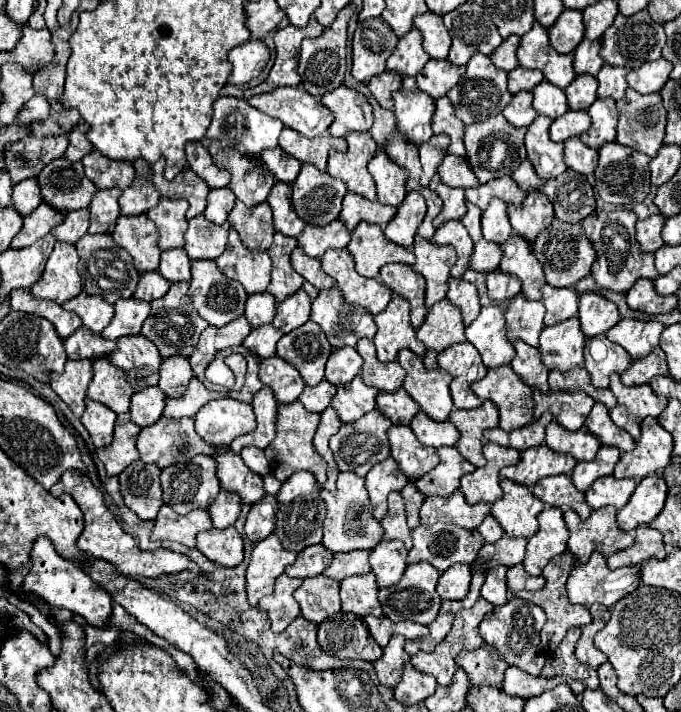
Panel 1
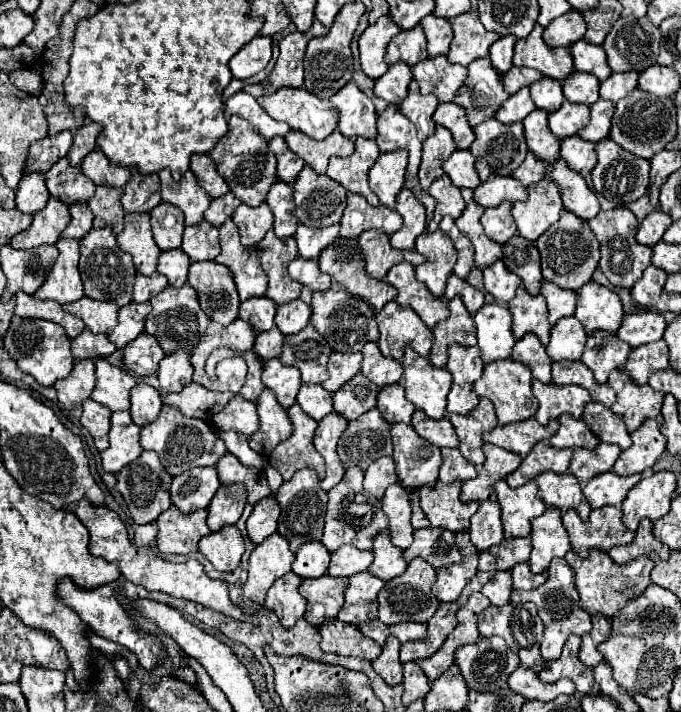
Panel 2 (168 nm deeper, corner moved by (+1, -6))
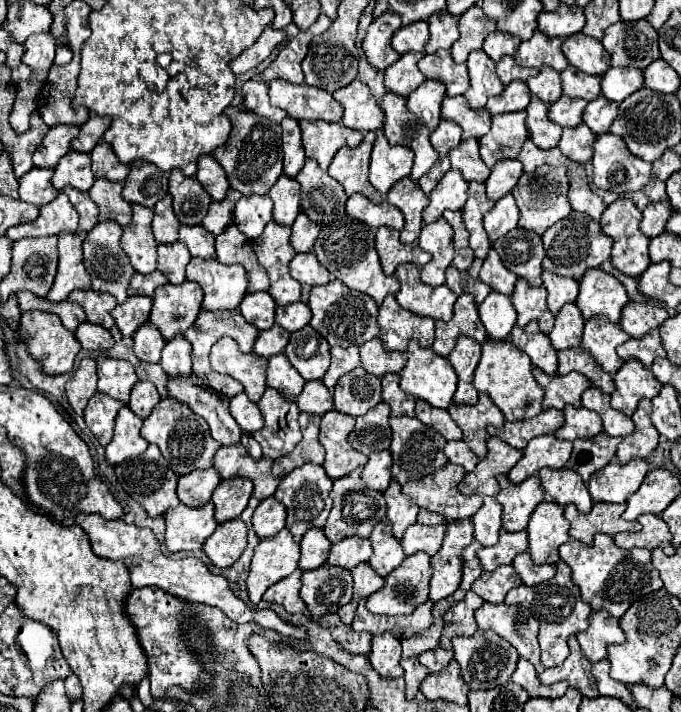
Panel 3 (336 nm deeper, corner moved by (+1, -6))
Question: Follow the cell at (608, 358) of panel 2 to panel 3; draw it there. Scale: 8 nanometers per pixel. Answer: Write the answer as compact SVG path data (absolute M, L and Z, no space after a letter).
M596 315L594 319L586 321L584 337L582 337L582 349L588 351L594 361L610 375L614 375L622 367L622 359L616 355L616 347L624 341L628 341L630 335L626 335L620 325L610 323L604 315Z

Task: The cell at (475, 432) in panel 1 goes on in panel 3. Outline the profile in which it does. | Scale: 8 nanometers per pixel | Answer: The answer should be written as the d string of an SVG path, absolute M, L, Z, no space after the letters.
M480 393L476 405L450 405L448 407L452 419L462 429L462 441L482 459L486 455L486 427L488 425L504 425L502 411L492 403L486 393Z

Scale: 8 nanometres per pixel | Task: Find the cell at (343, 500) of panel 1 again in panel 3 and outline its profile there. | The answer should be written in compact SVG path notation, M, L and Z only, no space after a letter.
M356 467L346 477L334 481L330 497L332 497L332 509L330 509L328 521L324 525L324 535L328 537L330 543L338 543L352 535L366 539L366 537L370 537L372 527L386 517L386 501L382 497L382 493L366 487L366 483L362 481L362 467Z

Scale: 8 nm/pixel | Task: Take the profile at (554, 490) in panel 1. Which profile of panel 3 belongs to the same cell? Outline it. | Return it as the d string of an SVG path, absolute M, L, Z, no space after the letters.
M540 469L538 477L546 493L546 499L562 507L574 503L580 513L588 513L592 509L588 487L572 469Z

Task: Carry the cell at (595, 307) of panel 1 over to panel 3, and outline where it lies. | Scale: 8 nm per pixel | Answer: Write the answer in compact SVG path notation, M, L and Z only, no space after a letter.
M588 269L580 279L580 295L576 299L576 305L582 311L584 319L606 315L610 323L618 323L626 303L628 295L624 285L602 269Z

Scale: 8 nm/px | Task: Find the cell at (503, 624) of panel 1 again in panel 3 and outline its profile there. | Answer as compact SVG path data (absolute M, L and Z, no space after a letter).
M484 603L476 611L476 623L482 631L494 631L504 637L522 659L528 659L536 673L542 673L546 667L540 663L540 647L538 647L538 619L522 605L492 605Z

